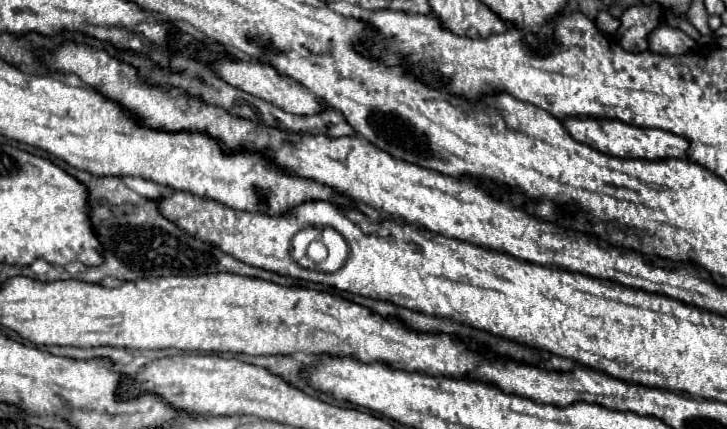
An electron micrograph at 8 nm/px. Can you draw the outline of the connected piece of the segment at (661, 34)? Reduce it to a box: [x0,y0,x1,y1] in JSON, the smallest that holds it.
[649,25,695,55]

